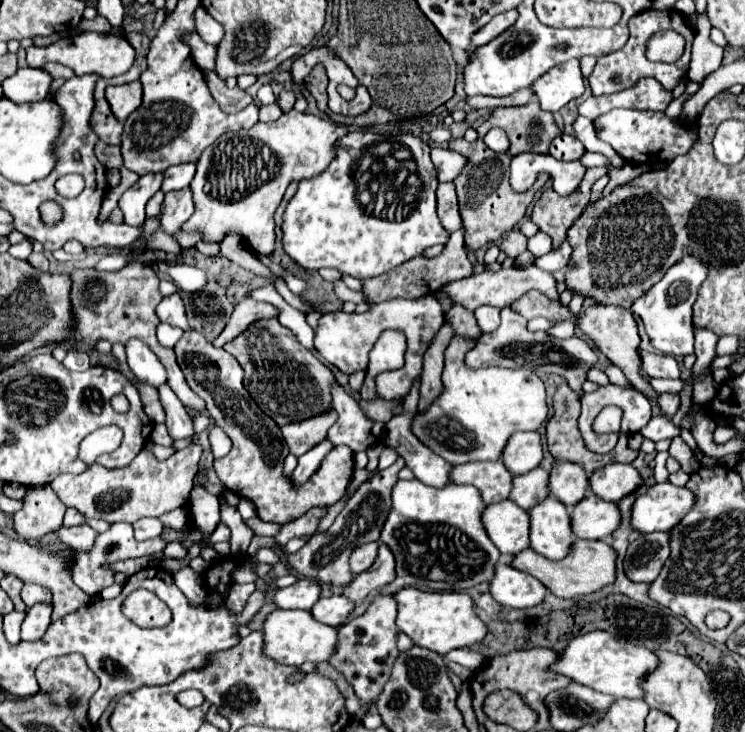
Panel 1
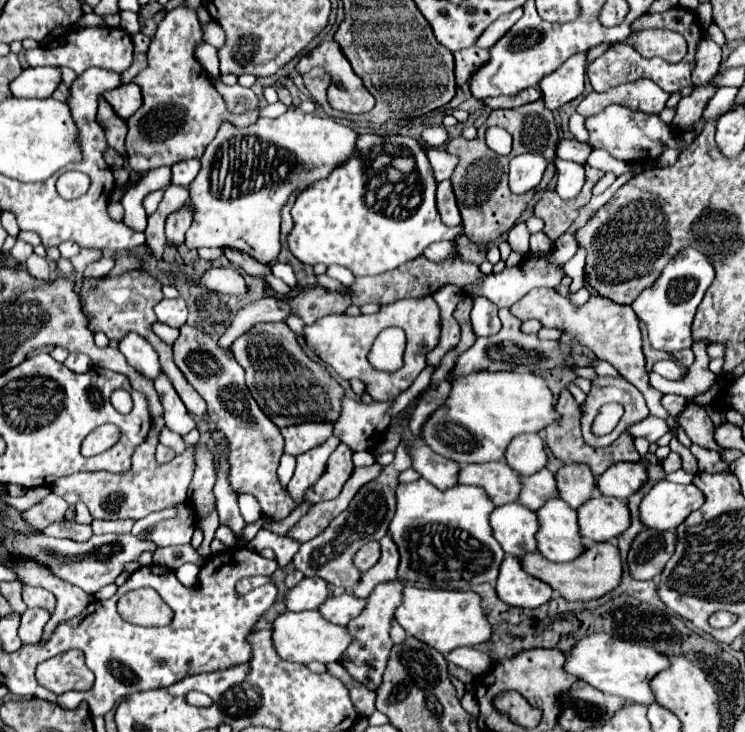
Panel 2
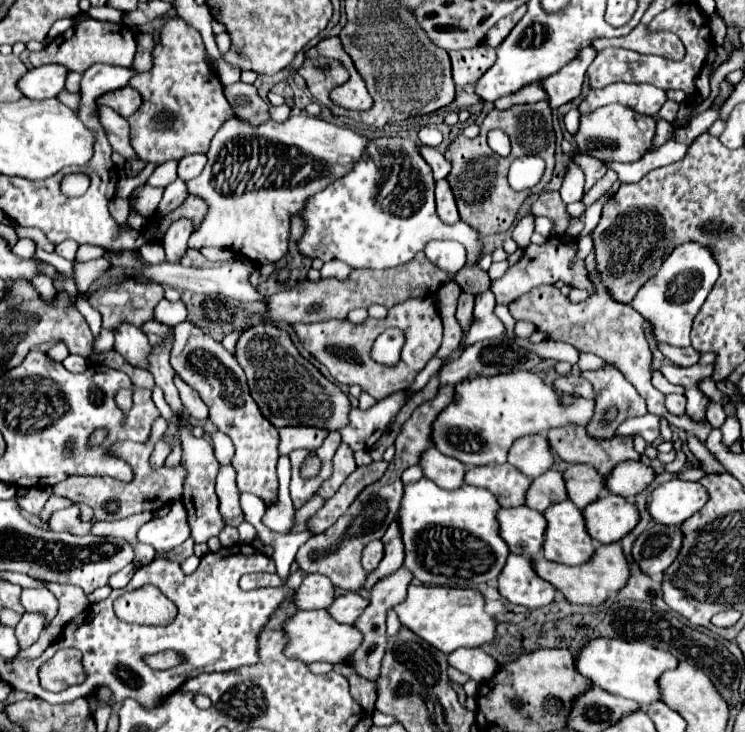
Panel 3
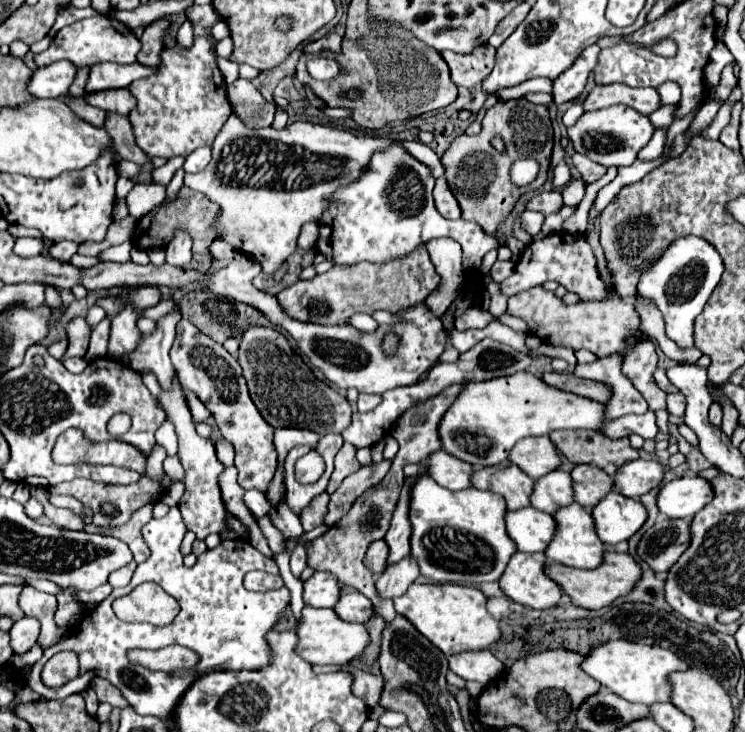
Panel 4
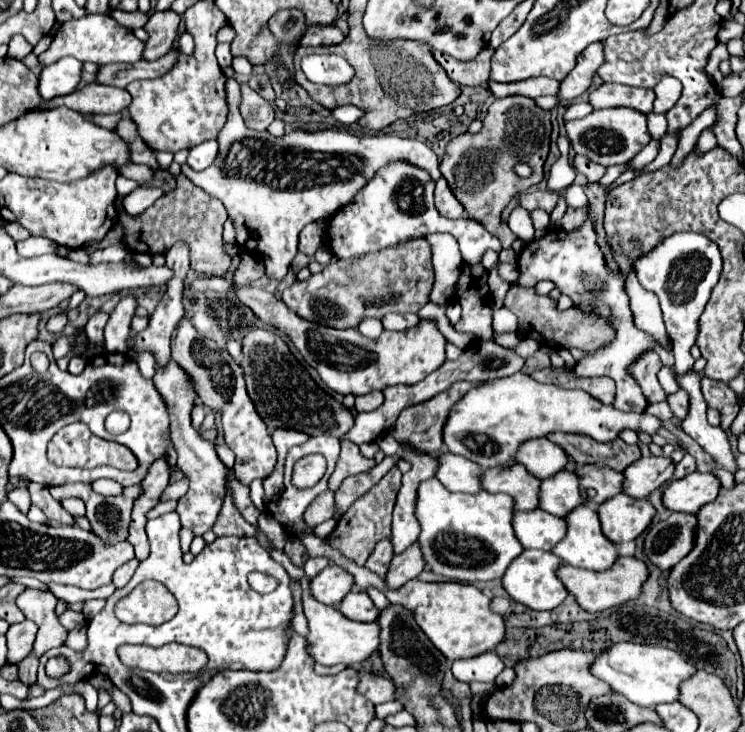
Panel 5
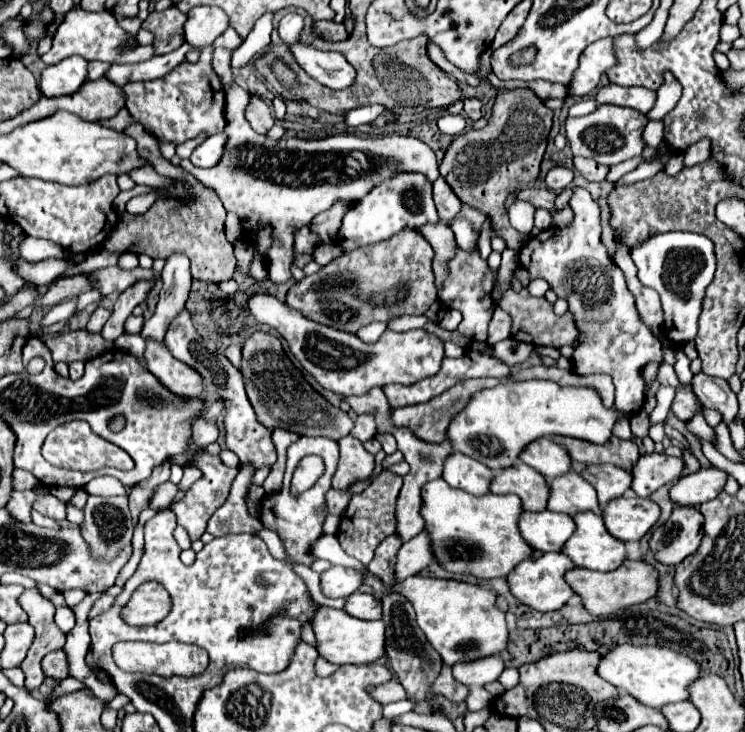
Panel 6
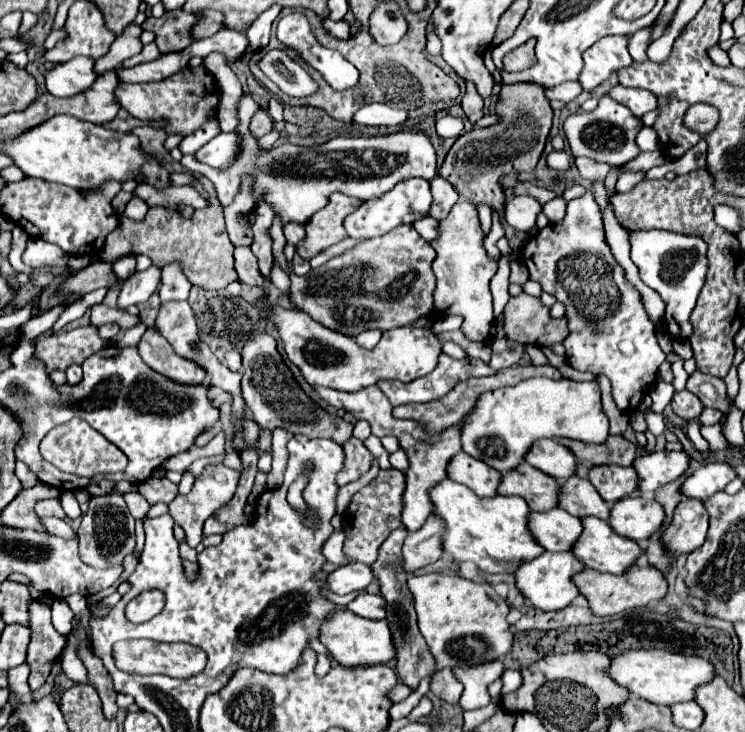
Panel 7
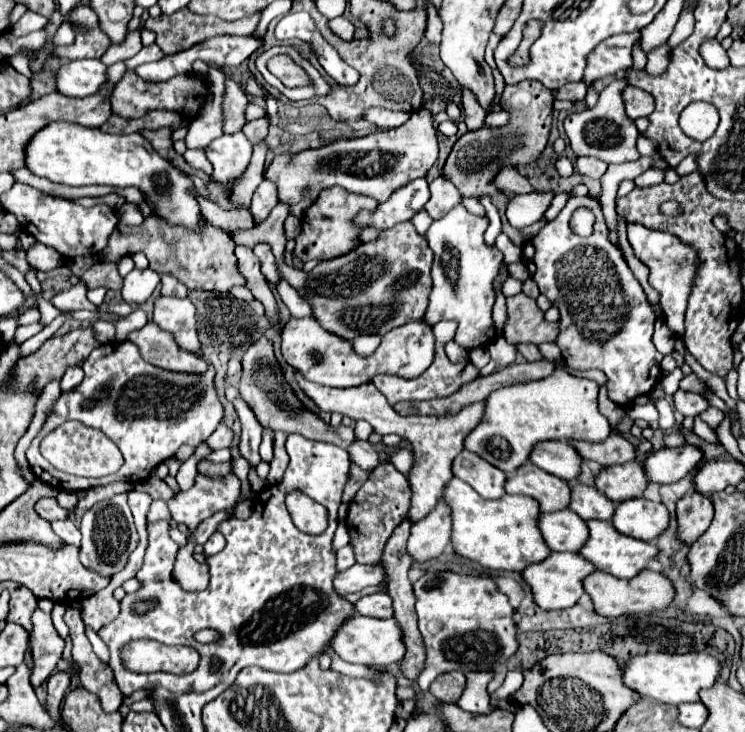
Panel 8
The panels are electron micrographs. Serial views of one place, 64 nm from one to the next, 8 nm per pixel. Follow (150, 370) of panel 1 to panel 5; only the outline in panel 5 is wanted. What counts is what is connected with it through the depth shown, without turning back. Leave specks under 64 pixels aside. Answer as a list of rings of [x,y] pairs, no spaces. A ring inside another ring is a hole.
[[[126,296],[118,302],[114,312],[110,314],[110,320],[104,328],[104,342],[108,354],[126,354],[128,340],[132,338],[130,322],[136,314],[136,300],[132,296]]]

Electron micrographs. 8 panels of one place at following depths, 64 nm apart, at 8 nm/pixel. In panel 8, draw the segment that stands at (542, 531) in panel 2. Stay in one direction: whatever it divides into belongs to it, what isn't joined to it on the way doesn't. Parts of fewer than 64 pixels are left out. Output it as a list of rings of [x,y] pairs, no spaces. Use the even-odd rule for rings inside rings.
[[[588,520],[586,522],[588,528],[590,528],[590,536],[586,540],[586,544],[582,546],[580,554],[594,564],[596,570],[602,570],[602,572],[608,572],[616,578],[632,578],[636,576],[640,570],[646,568],[646,562],[652,560],[656,556],[656,546],[654,544],[648,544],[648,542],[640,542],[636,538],[630,538],[630,536],[624,536],[620,532],[614,530],[614,526],[610,522],[602,522],[602,520]]]

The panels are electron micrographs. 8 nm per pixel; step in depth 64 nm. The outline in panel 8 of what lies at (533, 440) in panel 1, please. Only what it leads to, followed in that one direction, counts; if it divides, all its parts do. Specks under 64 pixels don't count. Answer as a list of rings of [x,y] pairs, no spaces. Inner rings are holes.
[[[548,440],[536,444],[530,452],[530,462],[566,482],[576,480],[580,474],[580,456],[568,442]]]

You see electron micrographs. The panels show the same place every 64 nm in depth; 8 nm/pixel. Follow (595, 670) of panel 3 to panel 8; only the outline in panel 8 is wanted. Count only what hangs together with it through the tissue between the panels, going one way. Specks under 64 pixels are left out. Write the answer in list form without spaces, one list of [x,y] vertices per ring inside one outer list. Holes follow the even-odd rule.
[[[648,652],[638,654],[624,662],[622,666],[622,680],[628,688],[634,692],[640,692],[640,696],[654,698],[662,704],[684,704],[684,702],[696,702],[698,692],[702,688],[710,688],[720,672],[720,662],[704,652],[690,652],[690,654],[666,654],[666,652]]]

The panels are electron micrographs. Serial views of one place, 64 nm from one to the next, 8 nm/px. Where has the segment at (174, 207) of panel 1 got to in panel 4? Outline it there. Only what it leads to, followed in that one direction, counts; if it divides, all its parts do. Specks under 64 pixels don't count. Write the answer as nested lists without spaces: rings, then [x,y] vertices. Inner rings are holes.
[[[182,228],[174,230],[172,240],[166,244],[166,262],[172,266],[188,266],[192,258],[192,238]]]

